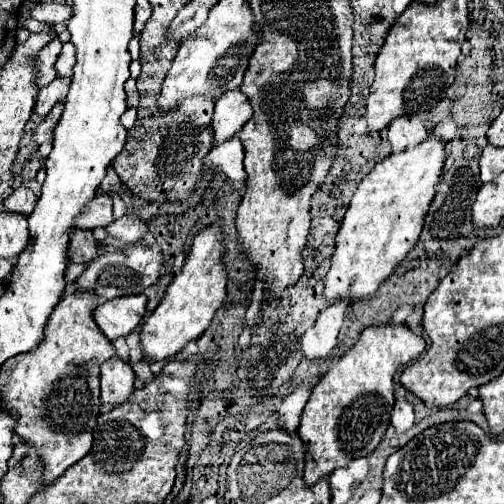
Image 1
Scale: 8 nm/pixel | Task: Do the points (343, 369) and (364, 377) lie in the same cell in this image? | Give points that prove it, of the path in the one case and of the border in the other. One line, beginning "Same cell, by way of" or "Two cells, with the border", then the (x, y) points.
Same cell, by way of (356, 369)

